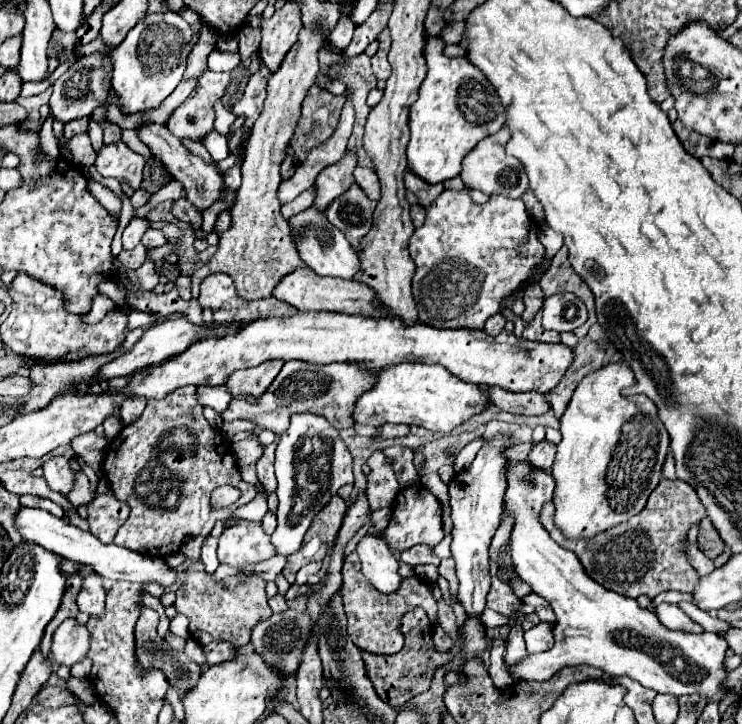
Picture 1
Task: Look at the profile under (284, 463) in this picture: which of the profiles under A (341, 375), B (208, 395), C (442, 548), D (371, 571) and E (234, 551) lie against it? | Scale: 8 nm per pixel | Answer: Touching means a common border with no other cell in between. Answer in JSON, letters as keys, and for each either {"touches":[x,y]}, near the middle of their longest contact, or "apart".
{"A":{"touches":[310,413]},"B":"apart","C":"apart","D":"apart","E":{"touches":[272,544]}}

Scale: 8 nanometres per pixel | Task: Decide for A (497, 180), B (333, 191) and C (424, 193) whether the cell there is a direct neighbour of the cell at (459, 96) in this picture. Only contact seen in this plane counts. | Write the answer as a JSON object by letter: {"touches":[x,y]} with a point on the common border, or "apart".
{"A":{"touches":[476,144]},"B":"apart","C":{"touches":[422,179]}}

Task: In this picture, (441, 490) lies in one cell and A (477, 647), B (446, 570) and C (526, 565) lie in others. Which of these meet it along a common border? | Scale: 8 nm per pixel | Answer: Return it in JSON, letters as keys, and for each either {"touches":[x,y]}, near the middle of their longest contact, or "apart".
{"A":{"touches":[449,508]},"B":"apart","C":"apart"}

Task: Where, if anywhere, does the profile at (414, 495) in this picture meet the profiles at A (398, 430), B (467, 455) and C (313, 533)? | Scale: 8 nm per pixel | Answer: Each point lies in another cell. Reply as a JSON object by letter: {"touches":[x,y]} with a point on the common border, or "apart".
{"A":"apart","B":"apart","C":"apart"}

